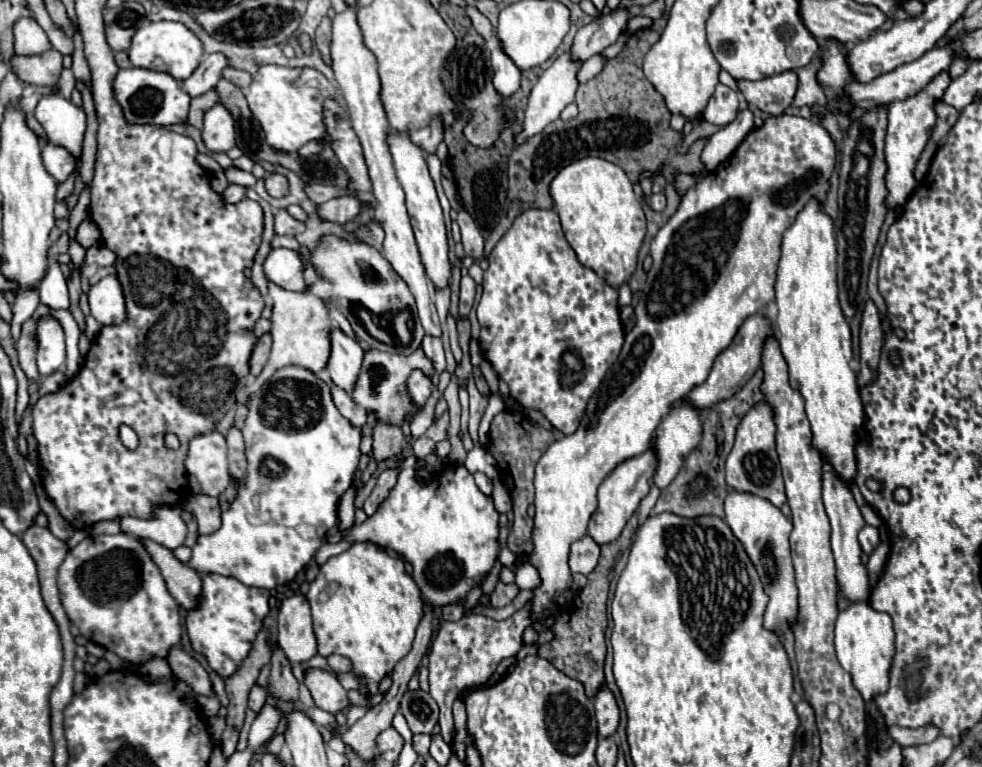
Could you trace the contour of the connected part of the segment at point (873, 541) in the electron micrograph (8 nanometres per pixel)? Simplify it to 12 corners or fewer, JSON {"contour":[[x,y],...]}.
{"contour":[[863,526],[859,544],[865,554],[871,554],[879,544],[879,530]]}

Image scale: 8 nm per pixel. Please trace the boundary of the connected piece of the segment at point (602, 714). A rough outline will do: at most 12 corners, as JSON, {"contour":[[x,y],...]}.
{"contour":[[607,686],[593,696],[599,738],[617,730],[619,708]]}

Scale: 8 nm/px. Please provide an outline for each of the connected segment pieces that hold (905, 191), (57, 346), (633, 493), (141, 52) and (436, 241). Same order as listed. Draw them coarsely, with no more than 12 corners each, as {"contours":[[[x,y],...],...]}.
{"contours":[[[939,72],[889,106],[887,206],[913,194],[915,162],[951,84]],[[51,314],[39,322],[37,368],[65,366],[65,334]],[[655,452],[619,464],[599,486],[587,534],[619,538],[649,492]],[[149,22],[129,48],[133,66],[185,80],[203,42],[181,22]],[[389,134],[421,264],[451,280],[447,230],[425,158]]]}

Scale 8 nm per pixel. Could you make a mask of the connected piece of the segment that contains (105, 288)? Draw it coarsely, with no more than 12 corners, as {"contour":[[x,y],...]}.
{"contour":[[115,276],[89,288],[91,316],[107,326],[125,318]]}

